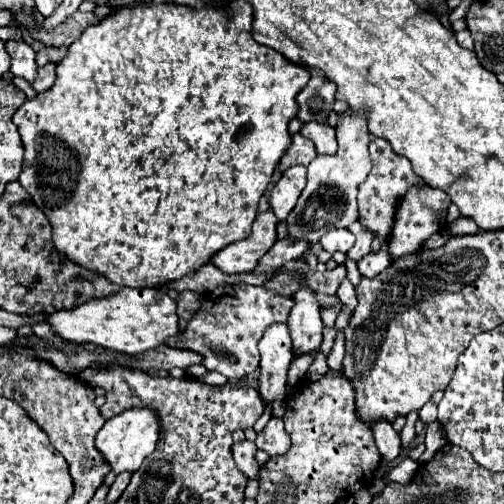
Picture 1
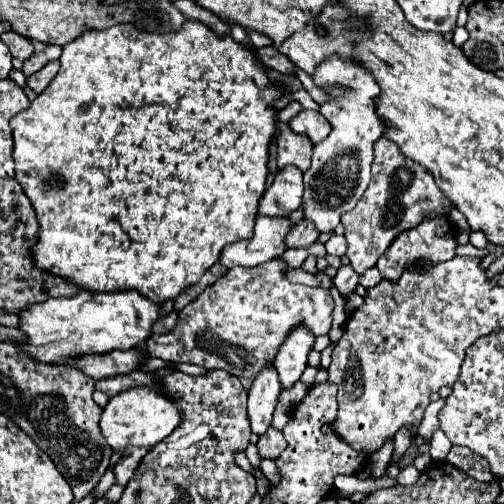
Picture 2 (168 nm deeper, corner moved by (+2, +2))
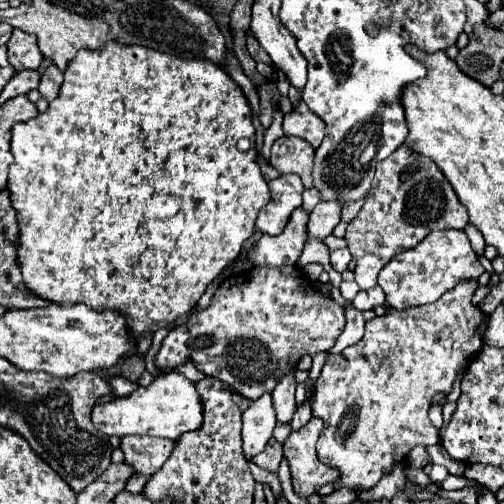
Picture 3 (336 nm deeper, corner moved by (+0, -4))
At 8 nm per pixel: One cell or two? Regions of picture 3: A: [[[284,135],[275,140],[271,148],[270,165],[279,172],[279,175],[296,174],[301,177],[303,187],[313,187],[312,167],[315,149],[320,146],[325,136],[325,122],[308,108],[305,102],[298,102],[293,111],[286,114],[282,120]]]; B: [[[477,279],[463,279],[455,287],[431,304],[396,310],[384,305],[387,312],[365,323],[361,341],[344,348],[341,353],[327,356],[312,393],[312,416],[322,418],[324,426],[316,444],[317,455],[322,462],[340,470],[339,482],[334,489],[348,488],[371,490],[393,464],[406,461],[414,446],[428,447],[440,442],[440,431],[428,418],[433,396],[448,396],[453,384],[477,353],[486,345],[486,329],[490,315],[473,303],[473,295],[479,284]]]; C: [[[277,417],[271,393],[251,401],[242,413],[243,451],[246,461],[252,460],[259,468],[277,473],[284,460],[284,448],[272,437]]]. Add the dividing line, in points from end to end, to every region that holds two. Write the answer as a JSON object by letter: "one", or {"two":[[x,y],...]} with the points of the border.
{"A":{"two":[[284,135],[302,137],[314,149]]},"B":"one","C":{"two":[[272,437],[264,445],[263,449],[251,459]]}}

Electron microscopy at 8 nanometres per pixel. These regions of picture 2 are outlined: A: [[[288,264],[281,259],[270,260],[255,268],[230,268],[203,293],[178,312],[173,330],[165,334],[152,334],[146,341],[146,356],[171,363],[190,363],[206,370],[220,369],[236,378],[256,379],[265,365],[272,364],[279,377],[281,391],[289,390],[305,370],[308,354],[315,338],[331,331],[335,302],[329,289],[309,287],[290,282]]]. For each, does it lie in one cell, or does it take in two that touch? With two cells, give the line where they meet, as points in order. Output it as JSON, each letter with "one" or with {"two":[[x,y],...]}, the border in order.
{"A":{"two":[[315,337],[303,325],[295,327],[279,347],[272,363]]}}

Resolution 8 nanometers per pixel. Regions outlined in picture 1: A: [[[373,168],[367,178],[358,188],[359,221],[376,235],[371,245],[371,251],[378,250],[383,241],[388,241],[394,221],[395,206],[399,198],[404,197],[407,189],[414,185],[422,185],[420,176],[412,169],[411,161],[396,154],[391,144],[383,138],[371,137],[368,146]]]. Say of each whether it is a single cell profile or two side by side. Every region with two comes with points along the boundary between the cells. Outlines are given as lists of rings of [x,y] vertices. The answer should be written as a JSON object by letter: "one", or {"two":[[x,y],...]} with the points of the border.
{"A":"one"}

